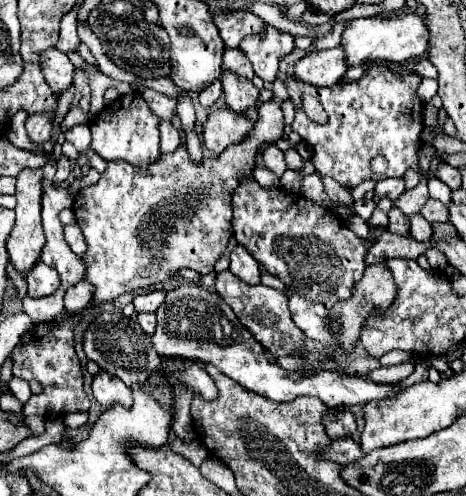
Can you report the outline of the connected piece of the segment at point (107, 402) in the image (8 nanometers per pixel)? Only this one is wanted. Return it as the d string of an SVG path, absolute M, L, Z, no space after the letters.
M100 370L92 378L92 394L104 408L110 408L112 404L122 404L130 408L132 404L132 390L118 378L104 370Z

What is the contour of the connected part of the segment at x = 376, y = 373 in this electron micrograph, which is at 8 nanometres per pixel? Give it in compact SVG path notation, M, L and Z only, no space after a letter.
M405 362L396 366L372 370L372 380L380 383L394 383L406 379L414 371L414 364Z

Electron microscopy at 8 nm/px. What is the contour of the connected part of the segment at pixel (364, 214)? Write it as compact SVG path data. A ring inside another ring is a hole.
M361 199L354 202L354 212L366 221L371 217L374 209L377 207L377 202L370 199Z

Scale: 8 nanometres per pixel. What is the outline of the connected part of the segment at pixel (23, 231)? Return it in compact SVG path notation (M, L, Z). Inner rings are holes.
M22 170L16 178L16 224L8 236L8 254L10 254L10 264L20 272L28 272L36 260L40 258L42 246L44 246L44 232L40 224L40 194L42 194L42 170Z

